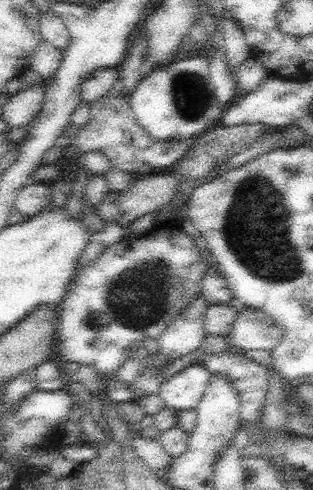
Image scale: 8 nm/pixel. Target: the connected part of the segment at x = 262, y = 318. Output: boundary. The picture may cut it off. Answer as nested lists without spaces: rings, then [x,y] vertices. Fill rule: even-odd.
[[[244,308],[238,317],[228,340],[235,350],[274,350],[281,342],[283,330],[276,321],[262,309]]]

